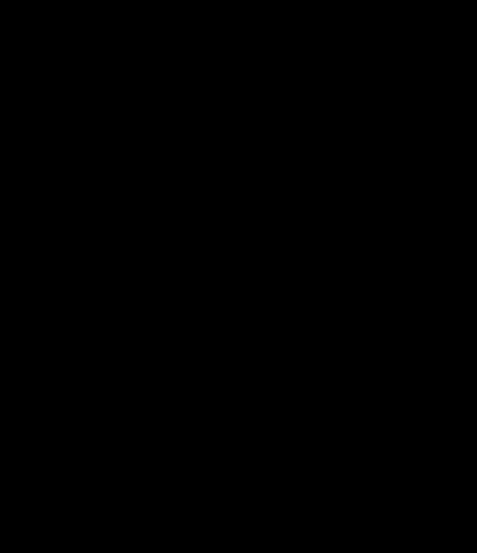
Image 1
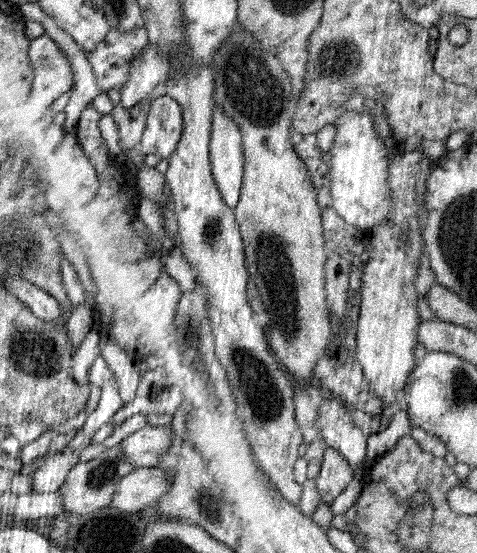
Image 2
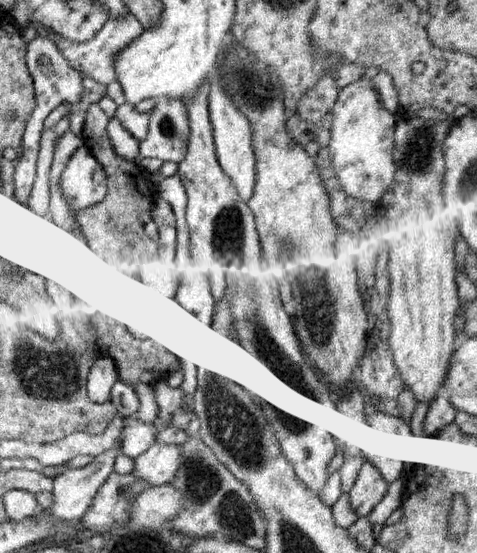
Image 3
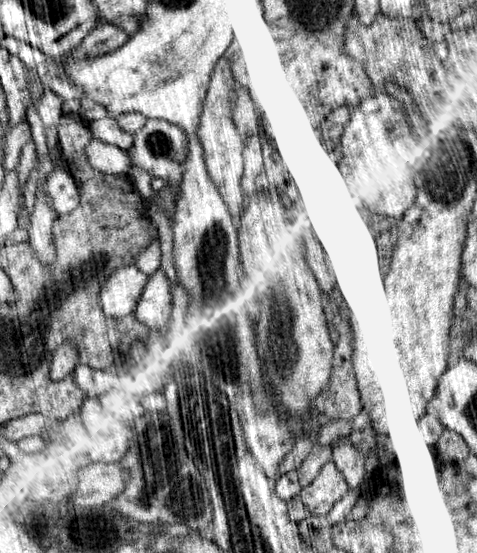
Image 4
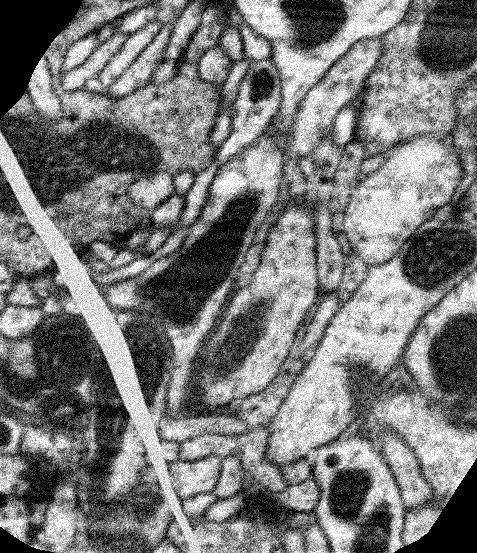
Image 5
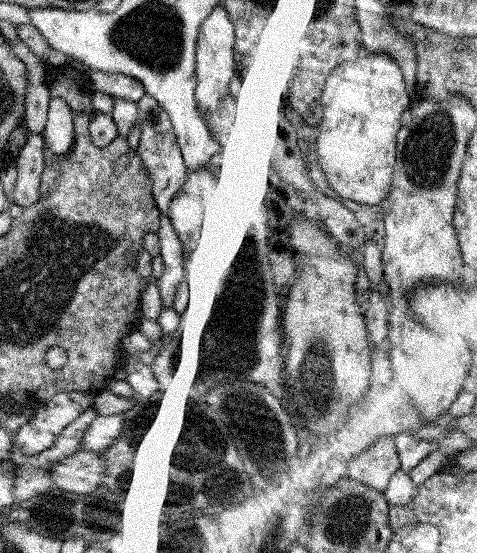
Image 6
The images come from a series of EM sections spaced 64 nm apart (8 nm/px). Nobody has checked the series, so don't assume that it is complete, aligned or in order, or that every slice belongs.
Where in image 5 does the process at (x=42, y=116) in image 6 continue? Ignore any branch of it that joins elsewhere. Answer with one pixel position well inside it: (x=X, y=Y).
(x=176, y=0)

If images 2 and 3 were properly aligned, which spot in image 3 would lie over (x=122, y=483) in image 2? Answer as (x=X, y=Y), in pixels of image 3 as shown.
(x=150, y=498)

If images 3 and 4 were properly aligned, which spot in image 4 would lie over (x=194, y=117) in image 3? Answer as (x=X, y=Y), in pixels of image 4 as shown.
(x=184, y=133)

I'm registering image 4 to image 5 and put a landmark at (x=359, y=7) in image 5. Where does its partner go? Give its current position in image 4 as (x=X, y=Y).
(x=196, y=32)

